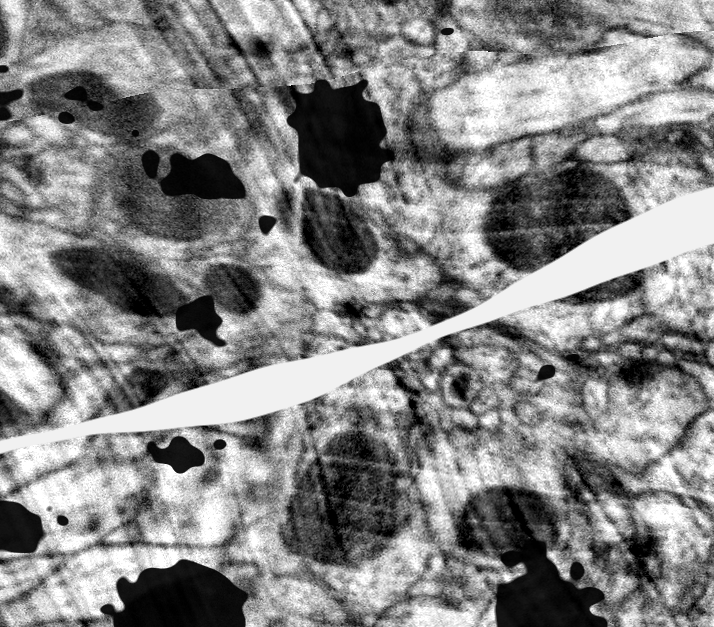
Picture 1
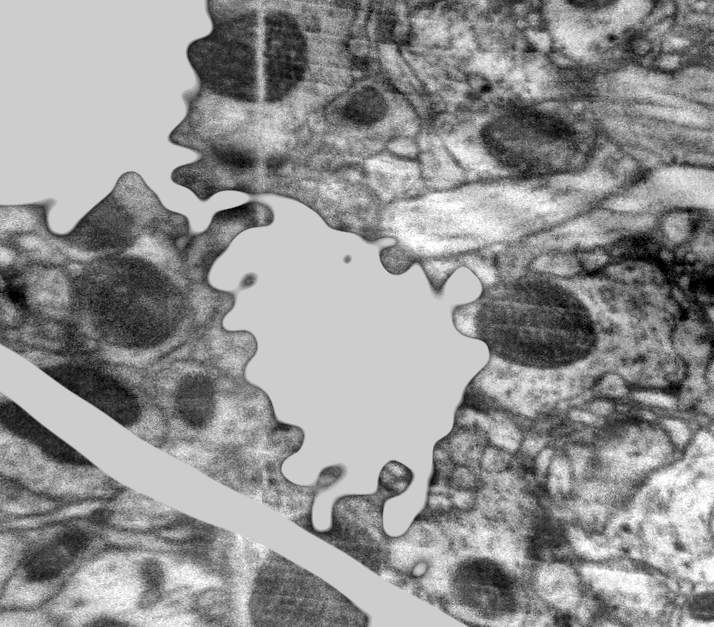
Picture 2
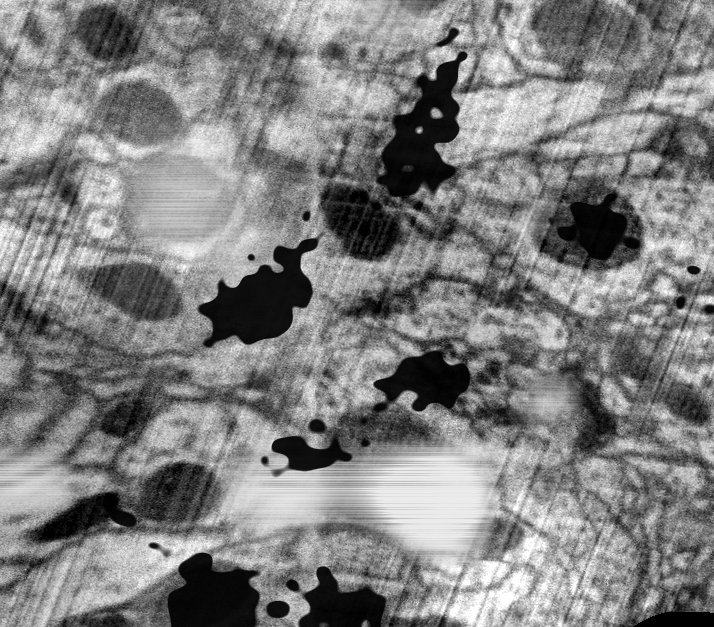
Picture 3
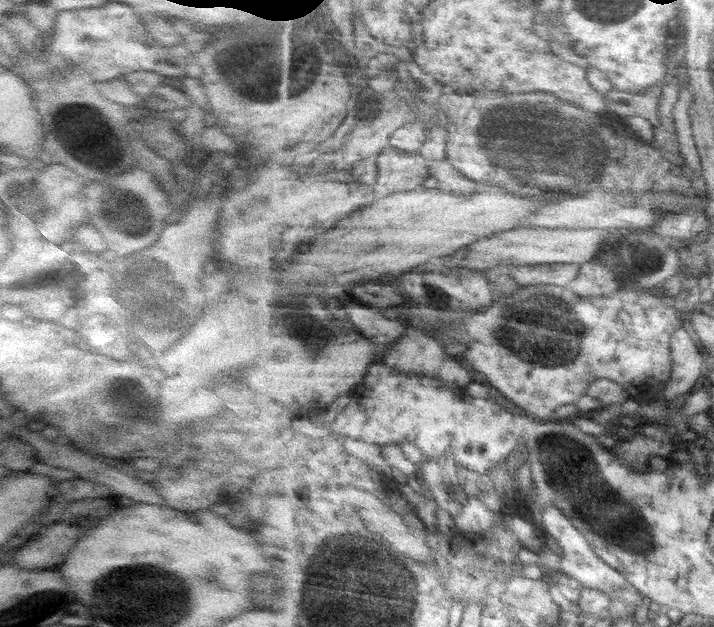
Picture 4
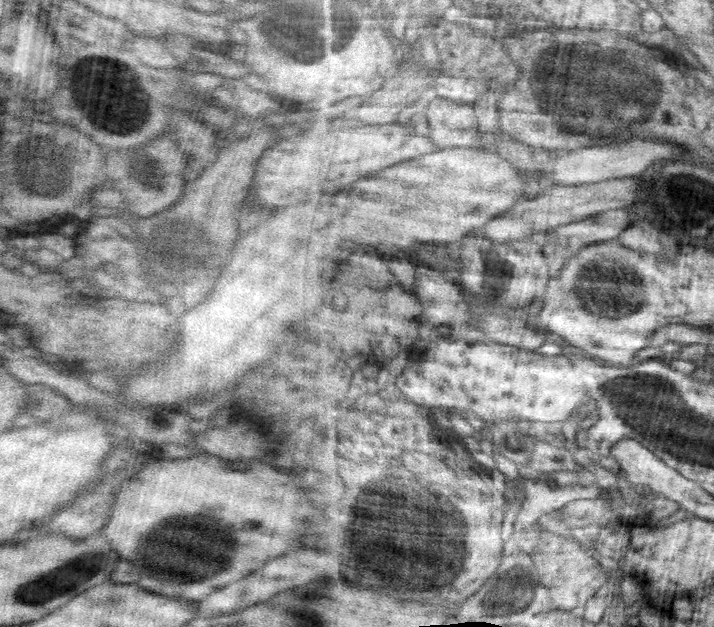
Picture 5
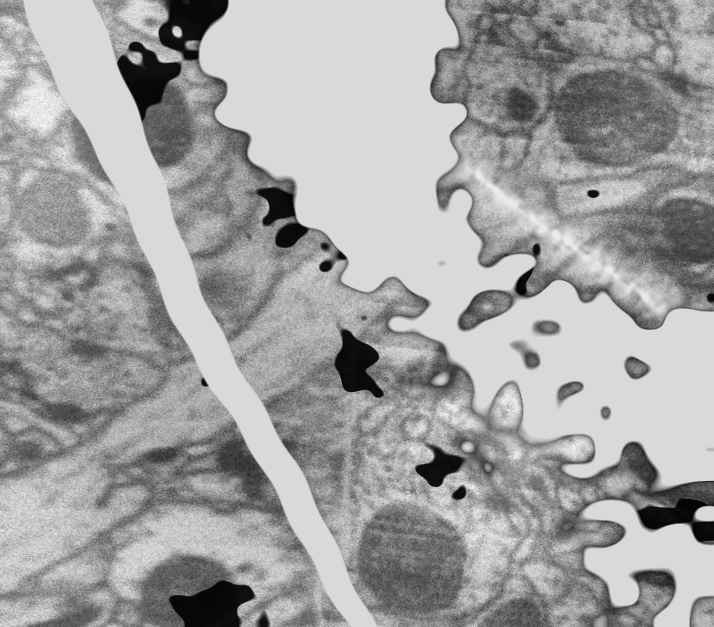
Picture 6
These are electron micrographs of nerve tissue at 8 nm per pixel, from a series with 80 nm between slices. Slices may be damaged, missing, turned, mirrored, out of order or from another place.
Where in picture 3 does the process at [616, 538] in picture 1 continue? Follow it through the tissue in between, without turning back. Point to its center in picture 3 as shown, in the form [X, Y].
[606, 476]

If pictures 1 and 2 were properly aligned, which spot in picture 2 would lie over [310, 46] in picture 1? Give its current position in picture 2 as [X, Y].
[291, 161]

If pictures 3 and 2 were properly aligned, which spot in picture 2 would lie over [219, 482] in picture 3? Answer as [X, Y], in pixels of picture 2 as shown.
[141, 626]

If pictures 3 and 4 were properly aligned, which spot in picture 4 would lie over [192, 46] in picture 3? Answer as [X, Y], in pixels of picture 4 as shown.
[167, 152]

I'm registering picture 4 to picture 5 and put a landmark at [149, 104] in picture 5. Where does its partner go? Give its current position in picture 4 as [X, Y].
[122, 145]

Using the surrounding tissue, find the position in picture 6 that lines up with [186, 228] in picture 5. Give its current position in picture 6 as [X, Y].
[229, 266]

